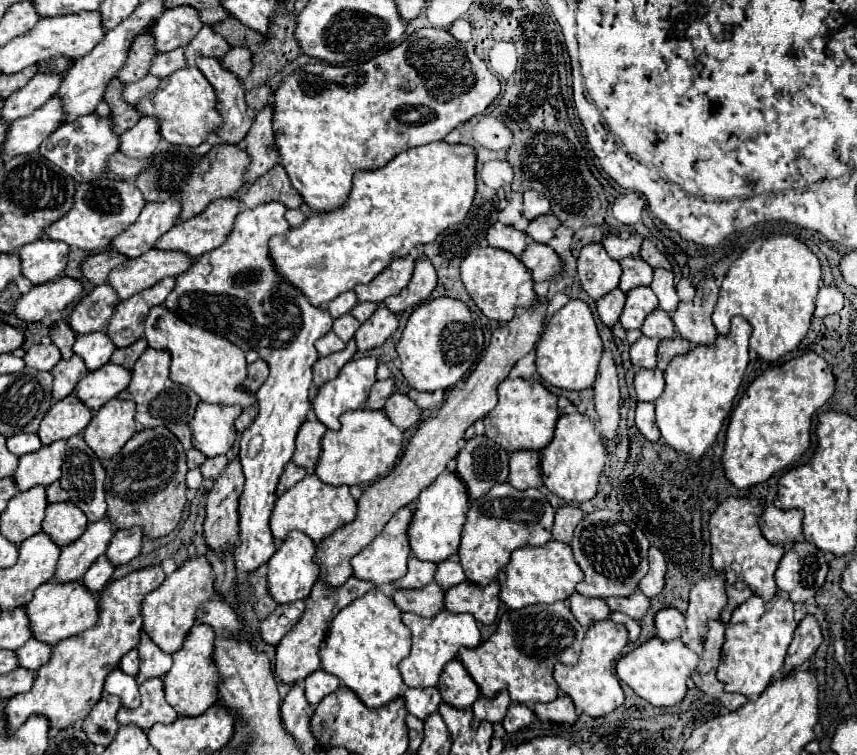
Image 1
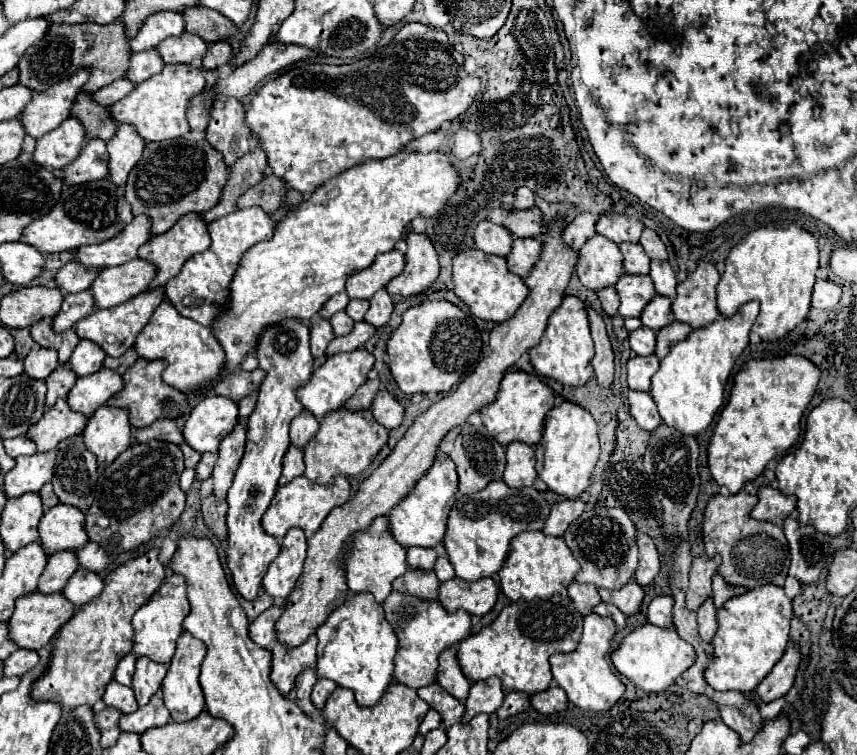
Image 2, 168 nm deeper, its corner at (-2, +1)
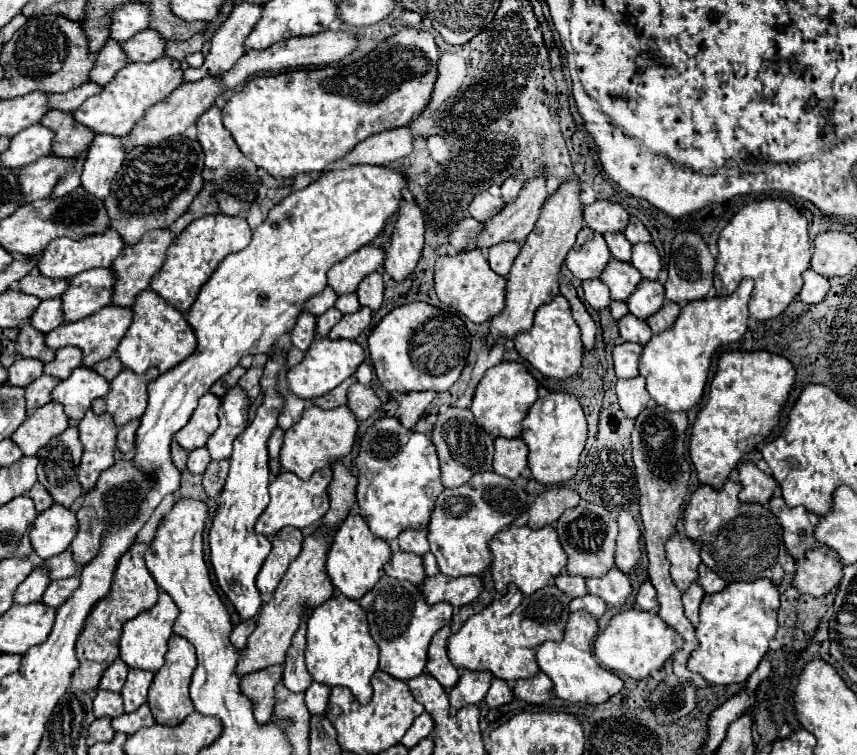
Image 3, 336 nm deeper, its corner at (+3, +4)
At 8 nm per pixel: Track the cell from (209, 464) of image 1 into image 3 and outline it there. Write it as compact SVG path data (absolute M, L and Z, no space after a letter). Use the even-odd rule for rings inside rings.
M204 447L190 451L188 471L192 471L192 473L204 473L206 467L208 467L208 463L210 463L210 455L208 455L208 451Z

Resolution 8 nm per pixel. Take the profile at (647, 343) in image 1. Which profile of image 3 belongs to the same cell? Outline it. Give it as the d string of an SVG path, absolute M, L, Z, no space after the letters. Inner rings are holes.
M630 313L618 321L618 329L620 329L622 341L632 341L632 343L646 345L648 339L652 337L652 331L648 329L648 323L632 317Z

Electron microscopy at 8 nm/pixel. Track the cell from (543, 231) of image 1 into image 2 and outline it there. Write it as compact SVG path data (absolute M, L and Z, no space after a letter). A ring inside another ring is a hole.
M529 208L529 210L509 210L509 216L503 220L503 226L517 238L531 238L535 234L541 234L541 212L539 208Z

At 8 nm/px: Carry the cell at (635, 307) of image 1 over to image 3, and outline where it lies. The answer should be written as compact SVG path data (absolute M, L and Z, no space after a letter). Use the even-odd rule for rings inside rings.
M616 259L606 265L600 279L608 285L614 301L628 301L628 297L636 291L642 281L640 271L632 263L622 263Z

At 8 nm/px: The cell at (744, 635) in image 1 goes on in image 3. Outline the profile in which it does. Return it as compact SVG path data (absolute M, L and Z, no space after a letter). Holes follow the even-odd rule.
M768 579L752 583L730 583L716 595L706 595L700 607L696 637L700 647L690 655L688 669L700 673L712 685L744 683L768 653L768 645L778 629L780 593Z

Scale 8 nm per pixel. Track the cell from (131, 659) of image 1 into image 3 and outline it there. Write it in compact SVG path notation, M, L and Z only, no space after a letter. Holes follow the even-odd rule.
M116 659L102 675L100 681L100 689L110 689L110 691L120 691L124 687L126 681L126 673L128 673L128 665L122 659Z

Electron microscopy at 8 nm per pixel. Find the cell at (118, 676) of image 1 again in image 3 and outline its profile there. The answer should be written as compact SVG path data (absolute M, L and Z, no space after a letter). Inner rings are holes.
M98 689L96 697L94 697L94 715L96 717L120 717L124 713L124 705L122 705L122 695L114 693L114 691L106 691L106 689Z

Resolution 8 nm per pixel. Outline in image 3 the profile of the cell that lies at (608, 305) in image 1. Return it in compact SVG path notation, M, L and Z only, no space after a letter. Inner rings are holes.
M600 279L582 281L582 289L584 289L584 301L592 305L596 311L610 307L610 291Z

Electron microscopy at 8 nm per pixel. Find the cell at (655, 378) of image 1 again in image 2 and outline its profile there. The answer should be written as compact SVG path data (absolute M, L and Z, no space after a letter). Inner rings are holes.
M655 354L649 356L633 356L627 362L627 384L631 390L647 392L651 388L651 376L659 368L659 358Z

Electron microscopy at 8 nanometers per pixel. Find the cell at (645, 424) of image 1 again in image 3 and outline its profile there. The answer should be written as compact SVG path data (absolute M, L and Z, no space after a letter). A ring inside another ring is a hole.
M634 377L634 379L618 379L616 383L616 395L620 401L620 409L626 413L626 417L636 419L638 413L648 405L650 395L644 387L644 377Z

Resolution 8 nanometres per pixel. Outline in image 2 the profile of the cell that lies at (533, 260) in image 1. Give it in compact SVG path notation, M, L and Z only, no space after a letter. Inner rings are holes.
M517 238L511 246L511 252L505 256L507 260L507 268L525 278L531 270L531 266L537 262L541 254L541 244L535 238Z

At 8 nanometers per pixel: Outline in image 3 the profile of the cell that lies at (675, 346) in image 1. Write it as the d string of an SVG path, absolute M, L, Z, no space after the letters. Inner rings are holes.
M666 303L666 307L664 307L664 309L660 309L660 313L656 313L656 315L652 315L652 317L648 317L648 325L650 325L652 333L654 333L654 335L658 335L658 333L662 333L662 331L670 329L670 327L674 325L674 321L678 319L680 309L682 309L682 307L680 307L680 305L676 305L676 303Z

